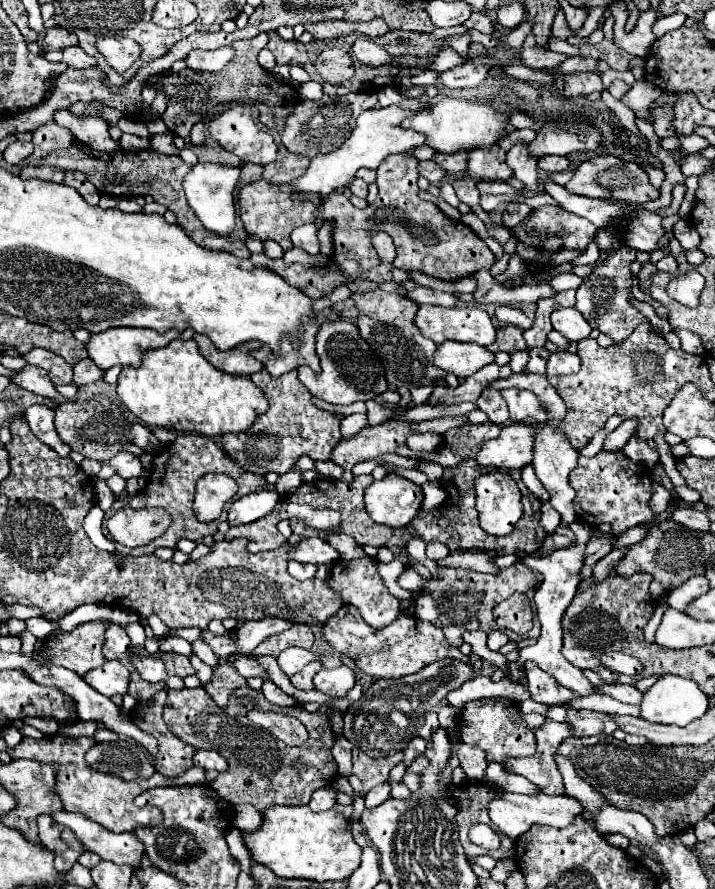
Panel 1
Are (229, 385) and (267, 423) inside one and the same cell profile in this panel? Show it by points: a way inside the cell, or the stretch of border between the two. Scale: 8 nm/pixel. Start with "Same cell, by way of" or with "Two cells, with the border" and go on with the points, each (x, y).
Two cells, with the border (238, 433), (251, 428), (254, 420), (258, 416), (265, 414), (269, 408), (266, 395), (262, 392), (261, 388), (258, 388), (252, 382), (250, 377)

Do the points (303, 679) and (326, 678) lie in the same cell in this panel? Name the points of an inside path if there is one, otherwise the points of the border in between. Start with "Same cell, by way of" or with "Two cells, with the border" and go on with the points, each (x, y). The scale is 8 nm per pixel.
Two cells, with the border (314, 689), (314, 676), (323, 667)

